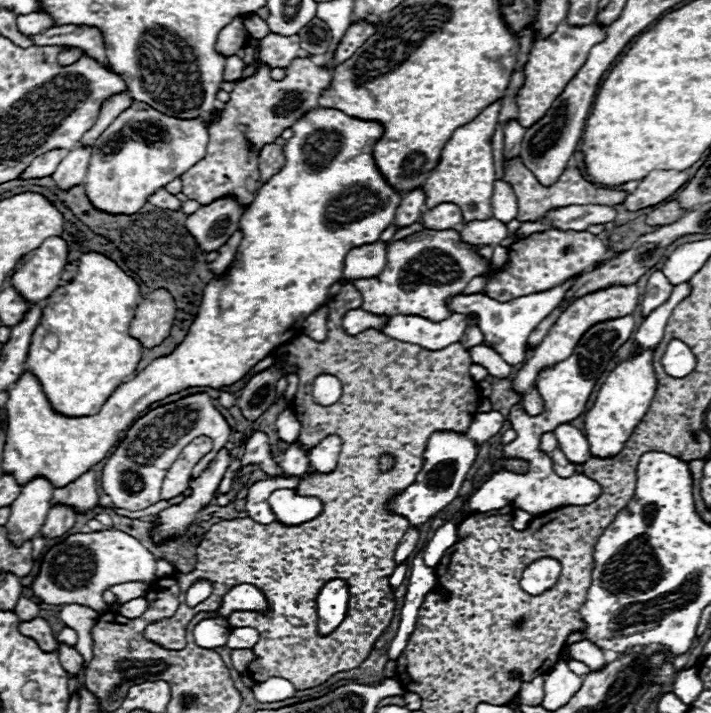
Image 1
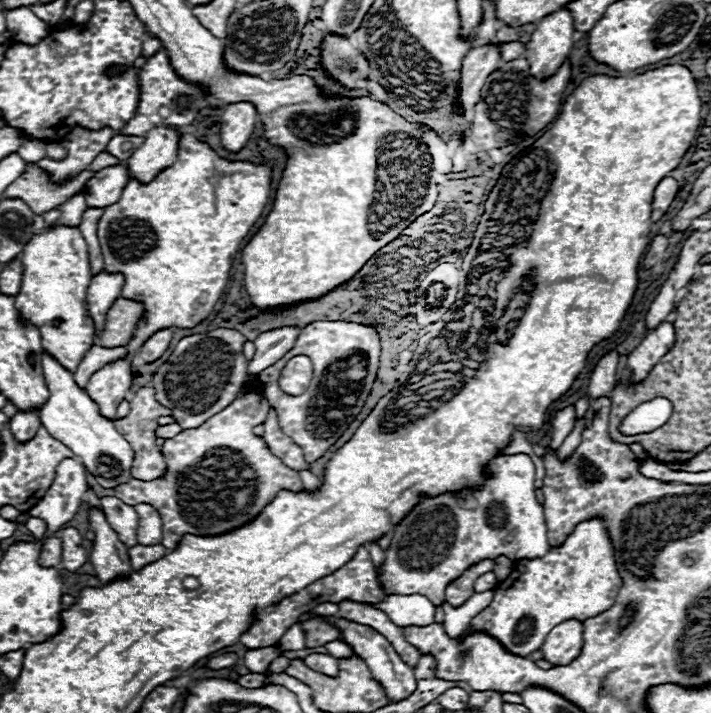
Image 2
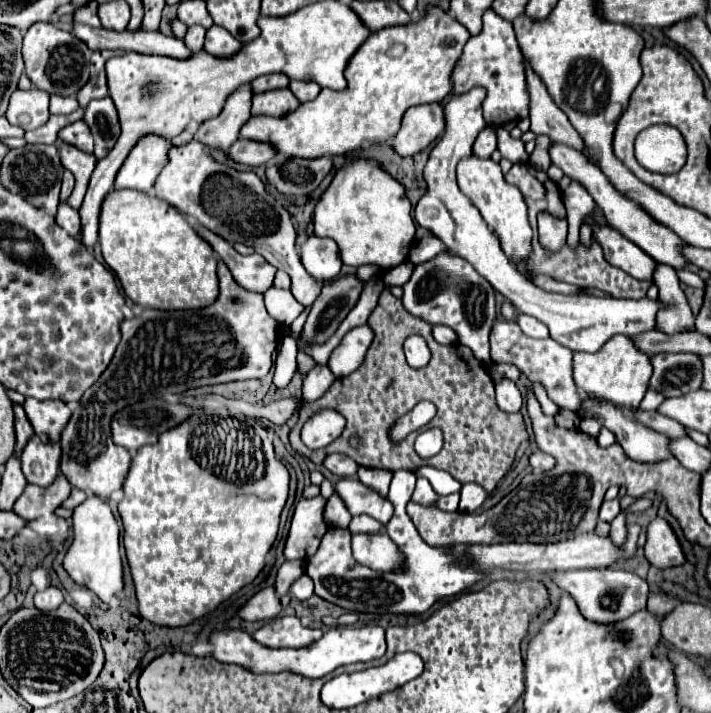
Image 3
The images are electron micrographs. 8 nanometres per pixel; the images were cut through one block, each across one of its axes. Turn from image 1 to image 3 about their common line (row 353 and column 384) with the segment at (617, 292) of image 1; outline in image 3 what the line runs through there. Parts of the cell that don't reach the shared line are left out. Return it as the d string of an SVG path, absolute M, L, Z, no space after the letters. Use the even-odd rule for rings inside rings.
M386 532L376 534L376 536L368 536L368 534L352 536L352 554L360 564L378 572L392 572L392 570L404 572L406 570L404 554L388 538Z

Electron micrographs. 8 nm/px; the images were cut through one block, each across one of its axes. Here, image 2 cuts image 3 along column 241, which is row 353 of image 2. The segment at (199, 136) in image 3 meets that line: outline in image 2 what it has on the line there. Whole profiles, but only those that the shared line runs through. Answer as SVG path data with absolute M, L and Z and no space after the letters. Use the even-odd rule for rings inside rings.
M92 346L92 348L88 350L88 354L82 358L78 370L74 372L74 380L76 380L76 384L78 384L80 388L84 388L86 382L88 382L88 378L90 378L96 370L100 370L102 366L112 364L112 362L116 362L116 360L124 360L126 354L128 354L128 350L122 348L122 346L118 346L118 348Z

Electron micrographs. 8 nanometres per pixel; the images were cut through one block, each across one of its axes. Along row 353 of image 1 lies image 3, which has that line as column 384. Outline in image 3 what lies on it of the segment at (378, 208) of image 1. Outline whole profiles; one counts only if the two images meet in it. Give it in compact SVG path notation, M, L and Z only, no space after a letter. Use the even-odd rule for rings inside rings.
M356 160L346 164L322 194L314 210L314 234L332 238L340 248L346 266L360 268L374 264L384 272L406 262L414 242L412 206L404 194L404 186L378 168L376 162Z

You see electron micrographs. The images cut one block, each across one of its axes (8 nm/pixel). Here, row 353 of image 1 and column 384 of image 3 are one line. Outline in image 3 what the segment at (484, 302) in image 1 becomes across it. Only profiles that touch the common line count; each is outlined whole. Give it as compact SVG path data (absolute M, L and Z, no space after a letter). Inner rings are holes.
M342 478L336 482L336 492L338 496L344 500L348 512L352 516L372 516L374 520L386 524L392 518L392 502L380 494L376 494L376 490L372 490L370 486L362 484L356 478Z

